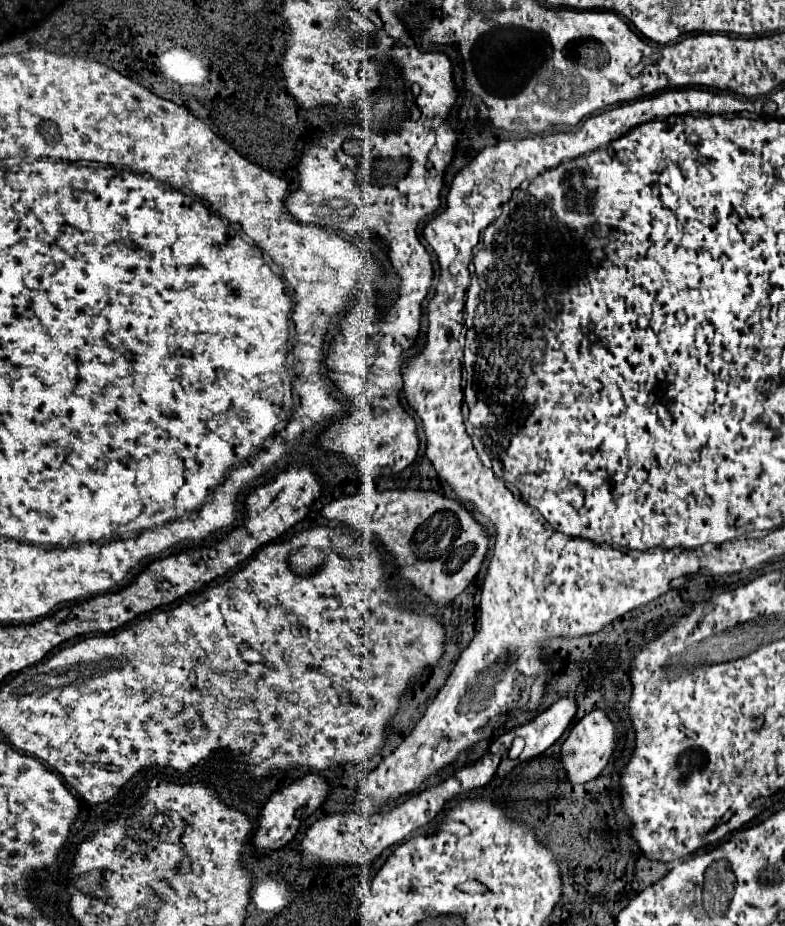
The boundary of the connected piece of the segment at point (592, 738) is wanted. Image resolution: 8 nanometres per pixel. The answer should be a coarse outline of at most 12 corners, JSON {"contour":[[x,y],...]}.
{"contour":[[603,712],[585,714],[561,746],[567,778],[601,774],[619,740]]}

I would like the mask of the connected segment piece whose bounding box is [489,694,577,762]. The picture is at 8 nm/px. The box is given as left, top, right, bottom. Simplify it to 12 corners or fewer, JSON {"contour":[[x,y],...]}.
{"contour":[[563,696],[535,718],[501,734],[491,752],[525,740],[517,762],[545,752],[577,714],[577,700]]}

